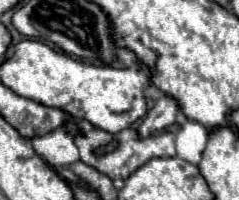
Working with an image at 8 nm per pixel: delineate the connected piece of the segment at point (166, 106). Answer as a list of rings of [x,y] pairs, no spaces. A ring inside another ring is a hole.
[[[160,97],[158,103],[148,111],[148,115],[142,119],[138,131],[138,137],[144,139],[148,135],[152,135],[154,131],[162,131],[168,129],[170,125],[176,123],[176,115],[178,115],[178,105],[172,97]]]

